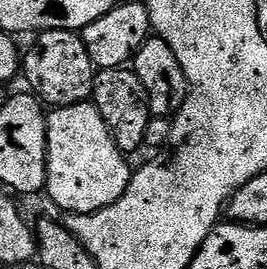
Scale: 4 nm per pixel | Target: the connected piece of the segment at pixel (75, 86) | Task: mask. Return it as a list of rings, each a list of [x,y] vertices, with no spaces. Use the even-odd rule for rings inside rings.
[[[44,30],[33,39],[30,51],[24,54],[24,78],[31,91],[51,107],[75,106],[94,93],[96,67],[82,43],[81,33],[72,30]]]

